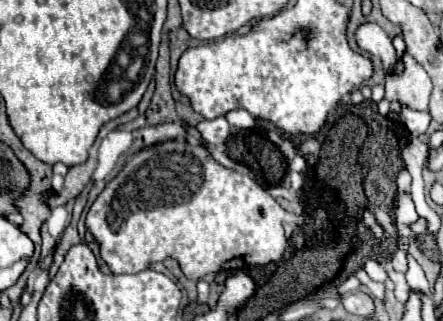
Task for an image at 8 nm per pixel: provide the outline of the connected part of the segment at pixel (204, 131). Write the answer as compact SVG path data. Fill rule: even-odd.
M218 116L214 120L200 120L196 124L196 130L208 144L224 144L232 132L230 124L226 122L224 116Z

